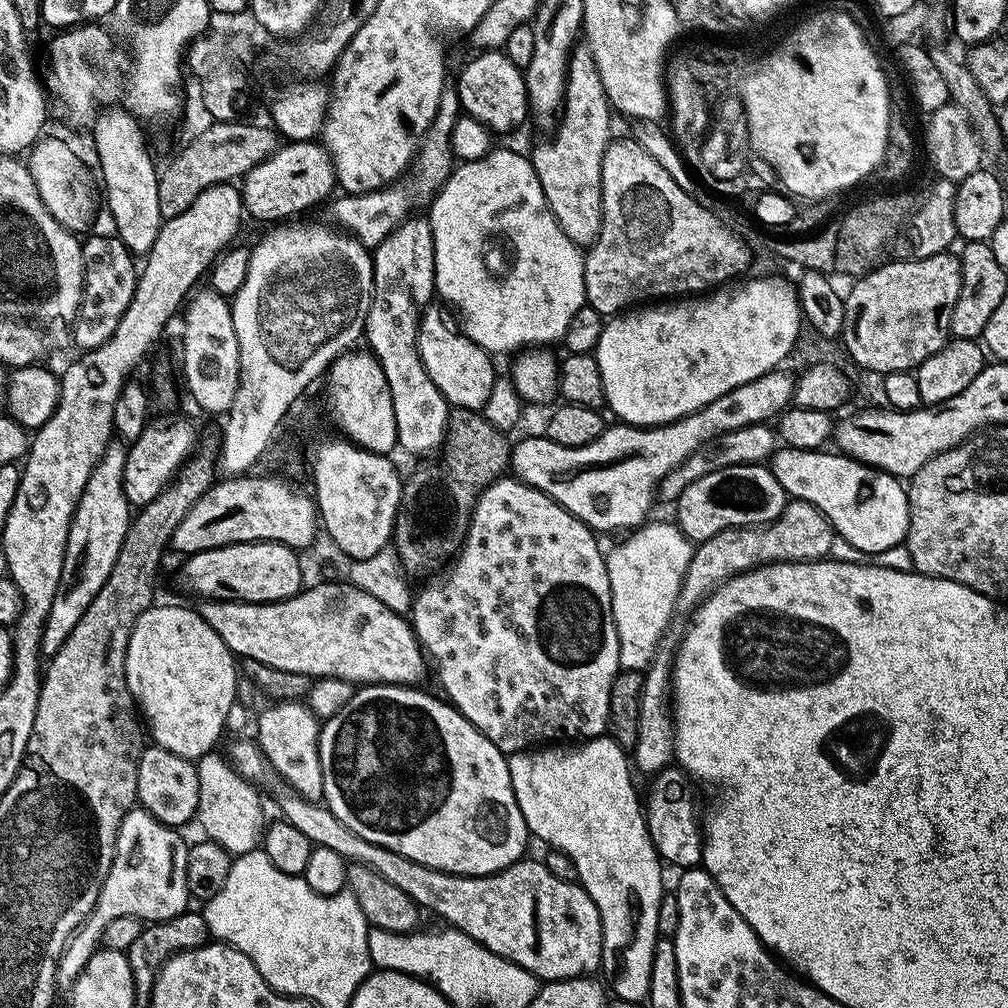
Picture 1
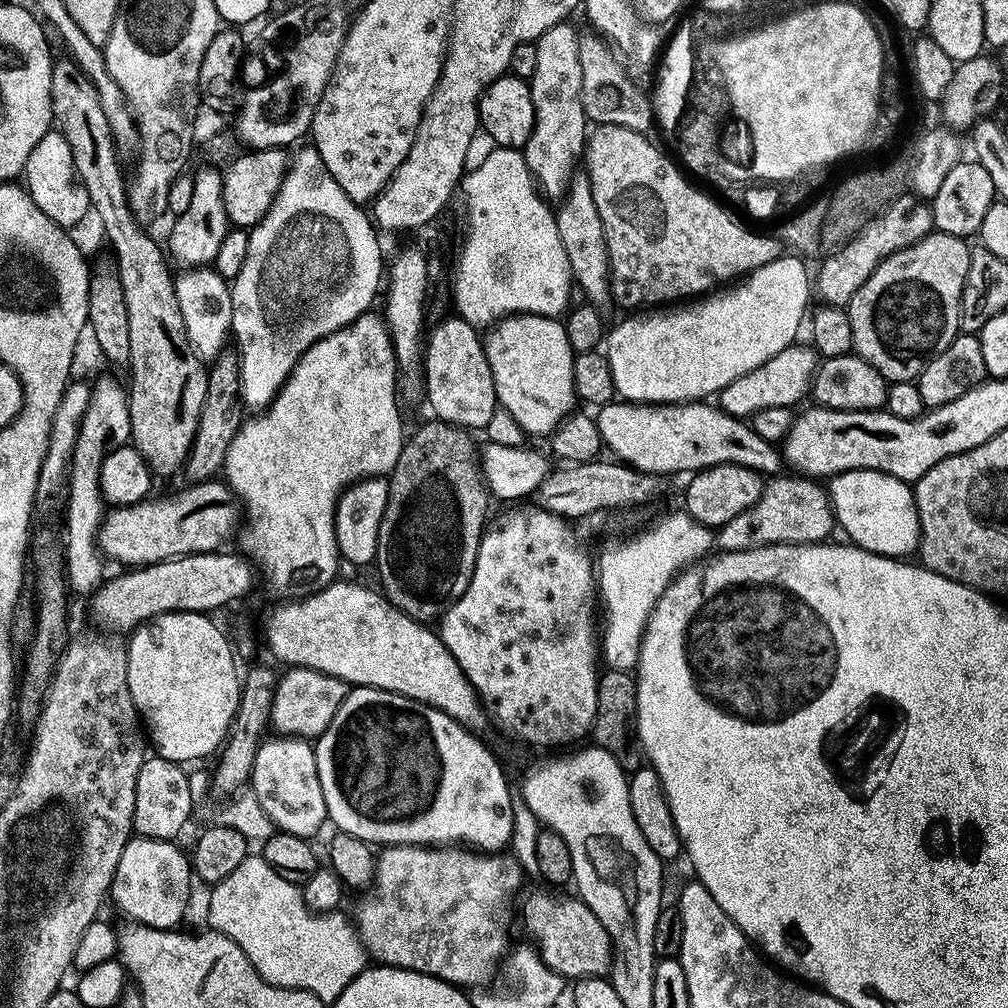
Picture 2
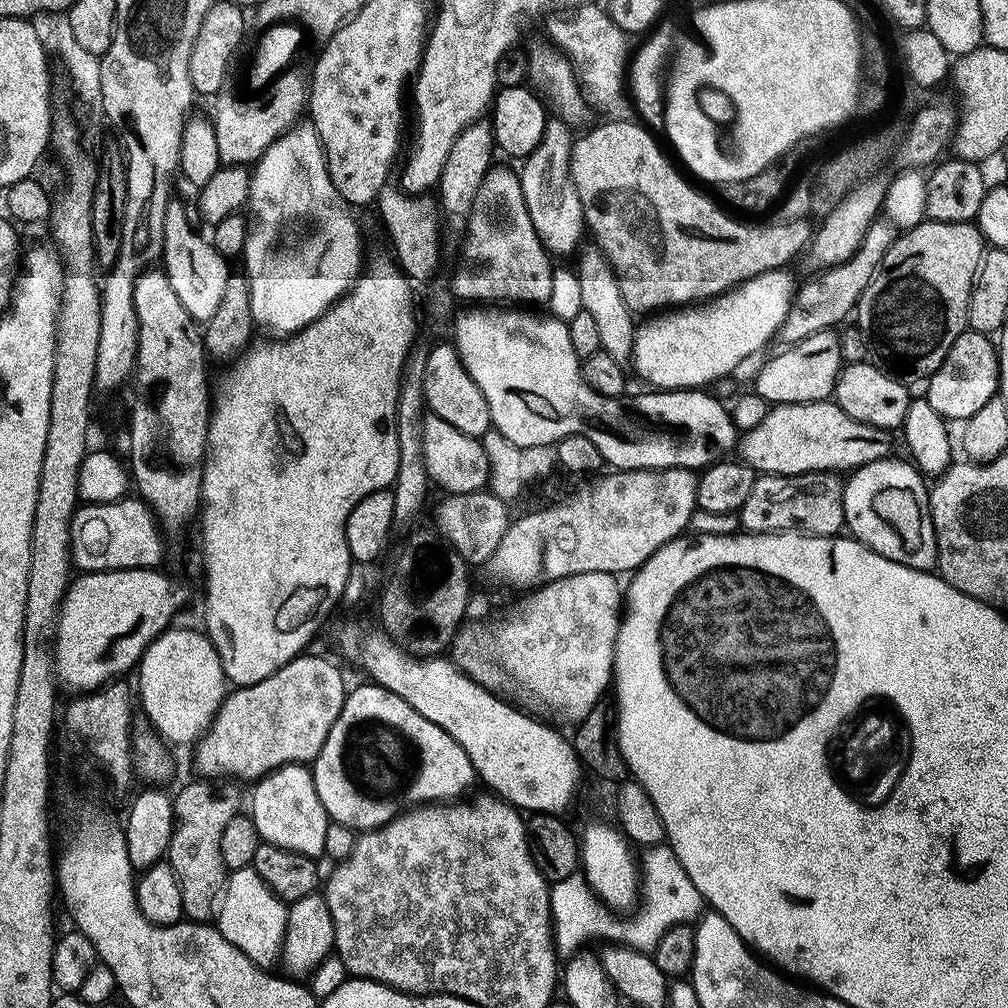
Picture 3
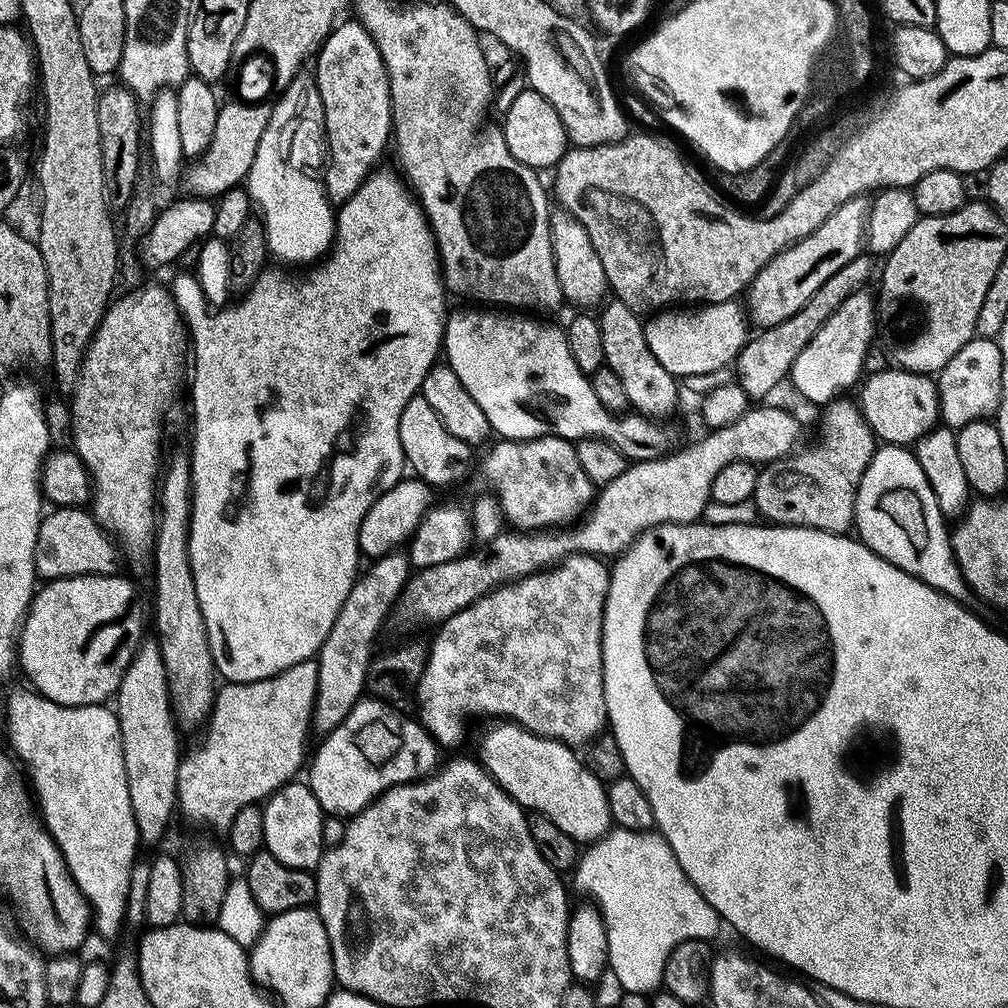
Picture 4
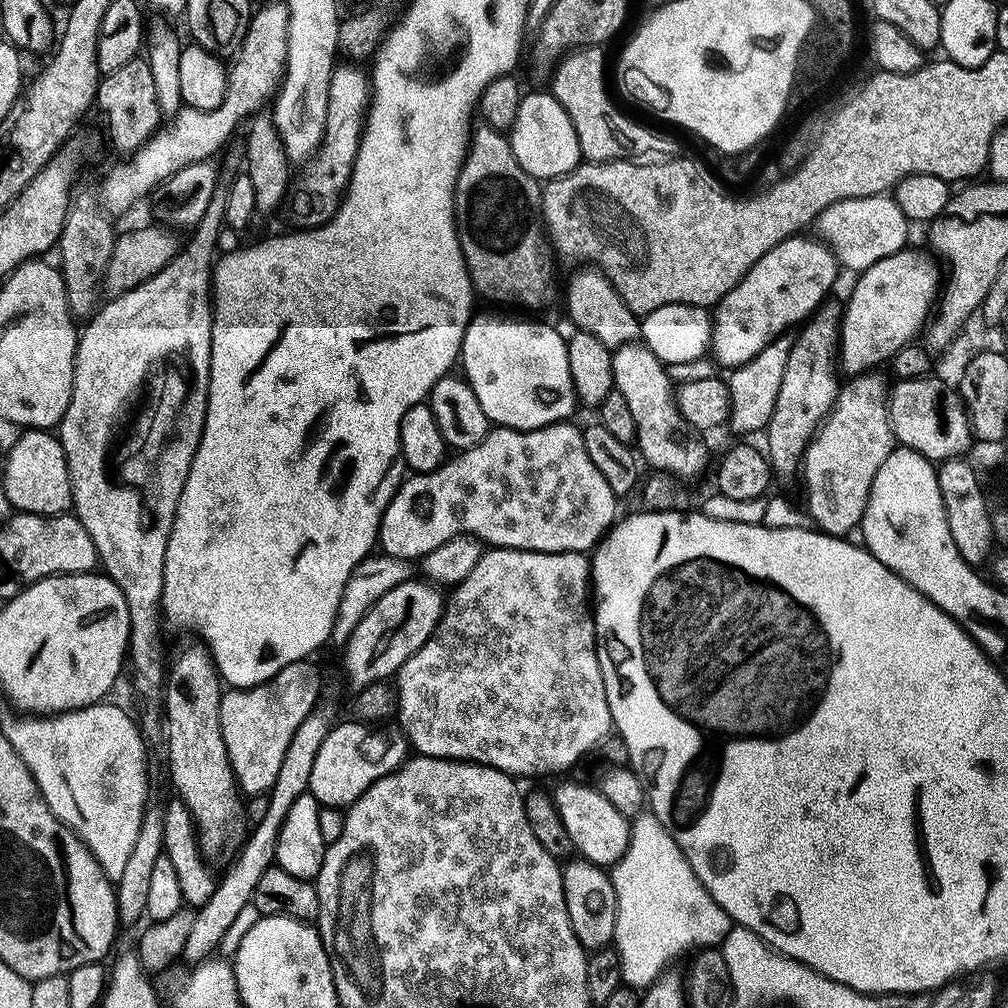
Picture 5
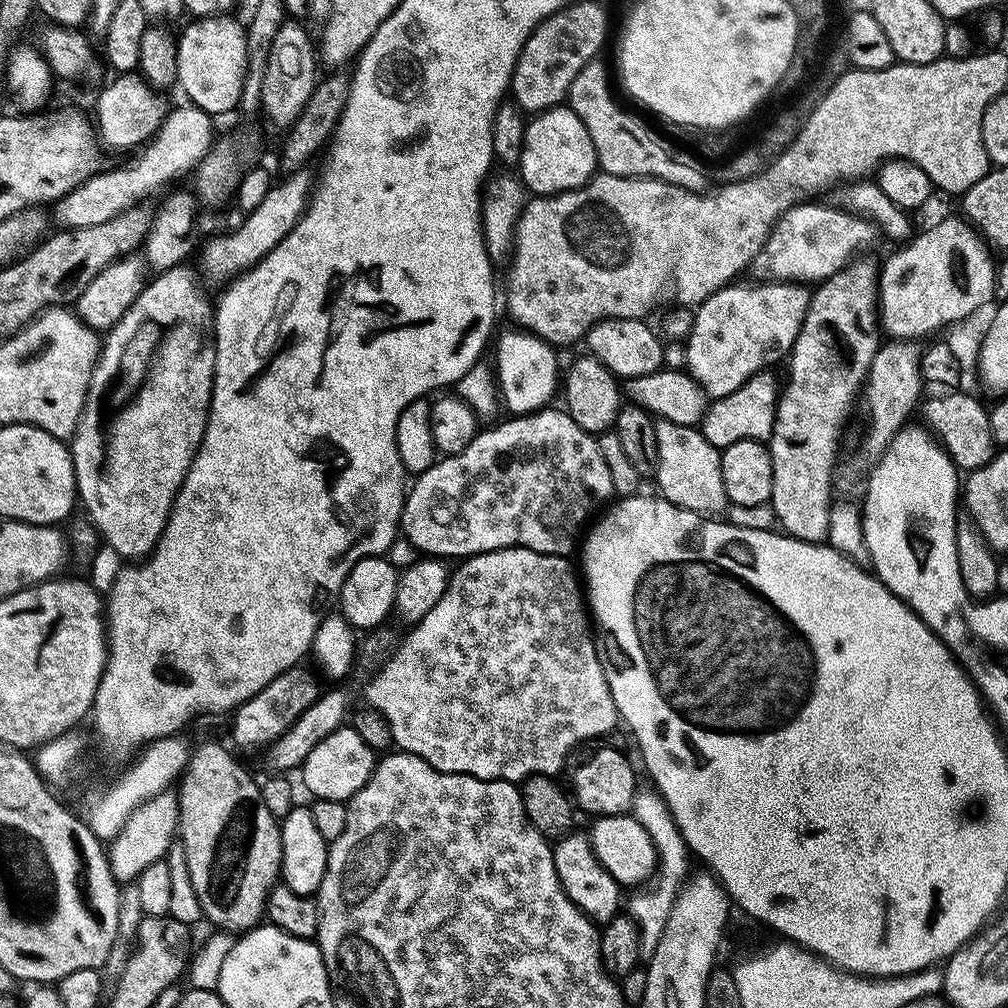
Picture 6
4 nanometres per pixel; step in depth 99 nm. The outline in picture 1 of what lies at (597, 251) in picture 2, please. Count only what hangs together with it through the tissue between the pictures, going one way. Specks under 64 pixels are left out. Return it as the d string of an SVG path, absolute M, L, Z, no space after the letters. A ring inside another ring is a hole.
M587 47L573 51L568 61L568 81L564 87L564 106L559 113L560 125L552 140L544 140L530 159L553 218L570 242L591 246L600 233L602 222L602 158L614 139L614 109L602 86L602 78Z

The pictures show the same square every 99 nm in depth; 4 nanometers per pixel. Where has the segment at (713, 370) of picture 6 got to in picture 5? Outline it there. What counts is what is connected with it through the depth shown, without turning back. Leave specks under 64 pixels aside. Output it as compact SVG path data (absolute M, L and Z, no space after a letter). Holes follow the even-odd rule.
M797 234L778 242L778 246L762 254L751 270L715 305L711 313L710 356L724 370L750 362L758 350L766 350L770 342L803 325L825 303L827 296L824 295L836 284L836 270L838 263L835 254L819 238L811 240L808 234Z

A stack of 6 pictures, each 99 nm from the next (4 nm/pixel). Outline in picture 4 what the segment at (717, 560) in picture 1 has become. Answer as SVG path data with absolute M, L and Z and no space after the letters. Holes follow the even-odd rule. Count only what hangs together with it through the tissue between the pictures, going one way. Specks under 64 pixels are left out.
M837 398L823 405L820 444L801 447L759 469L752 499L756 501L757 513L765 521L776 526L813 528L837 534L847 533L853 527L856 491L877 450L878 441L864 421L859 403L848 399Z

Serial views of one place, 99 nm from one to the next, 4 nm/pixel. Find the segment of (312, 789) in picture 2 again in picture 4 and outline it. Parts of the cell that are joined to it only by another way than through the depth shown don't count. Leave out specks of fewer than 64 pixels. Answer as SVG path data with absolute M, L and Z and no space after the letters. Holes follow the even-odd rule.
M304 782L296 783L285 784L263 801L264 848L274 854L278 862L286 862L286 866L315 870L326 851L322 838L322 822L326 813L318 798L314 798L311 787Z

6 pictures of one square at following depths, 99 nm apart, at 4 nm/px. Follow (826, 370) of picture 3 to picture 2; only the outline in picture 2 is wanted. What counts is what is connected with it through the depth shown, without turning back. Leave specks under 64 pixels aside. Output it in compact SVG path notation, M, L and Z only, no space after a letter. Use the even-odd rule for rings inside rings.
M800 342L793 343L791 348L784 348L774 358L762 362L754 370L742 374L742 378L734 378L718 393L719 407L732 416L751 418L756 412L766 410L767 407L796 406L803 396L809 395L812 378L818 367L818 353L812 346L803 348Z

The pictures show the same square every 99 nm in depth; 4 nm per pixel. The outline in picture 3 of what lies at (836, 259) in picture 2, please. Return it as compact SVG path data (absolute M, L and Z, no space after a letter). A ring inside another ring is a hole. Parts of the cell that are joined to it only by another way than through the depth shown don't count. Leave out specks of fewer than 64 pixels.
M877 218L869 228L869 232L862 242L862 246L846 262L835 264L833 268L825 268L813 280L798 288L794 296L792 310L784 327L778 333L781 345L787 346L802 342L802 338L810 338L810 334L827 332L835 329L835 324L843 325L844 319L851 317L856 310L856 304L862 298L866 286L876 276L876 270L884 260L884 256L890 250L890 246L896 241L898 229L891 220Z

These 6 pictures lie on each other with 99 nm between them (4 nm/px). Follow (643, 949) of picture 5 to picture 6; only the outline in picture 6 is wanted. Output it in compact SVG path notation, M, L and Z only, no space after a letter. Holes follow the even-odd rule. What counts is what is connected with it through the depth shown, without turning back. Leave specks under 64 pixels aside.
M639 783L636 788L634 802L630 813L644 829L651 834L652 841L656 846L657 857L661 860L661 866L657 873L654 885L643 889L630 902L630 914L640 925L641 943L645 949L651 950L656 947L657 942L668 921L670 910L676 895L685 883L685 876L688 872L688 860L690 853L684 837L676 826L676 821L672 816L672 811L665 801L660 791L651 783ZM684 880L684 881L683 881Z

